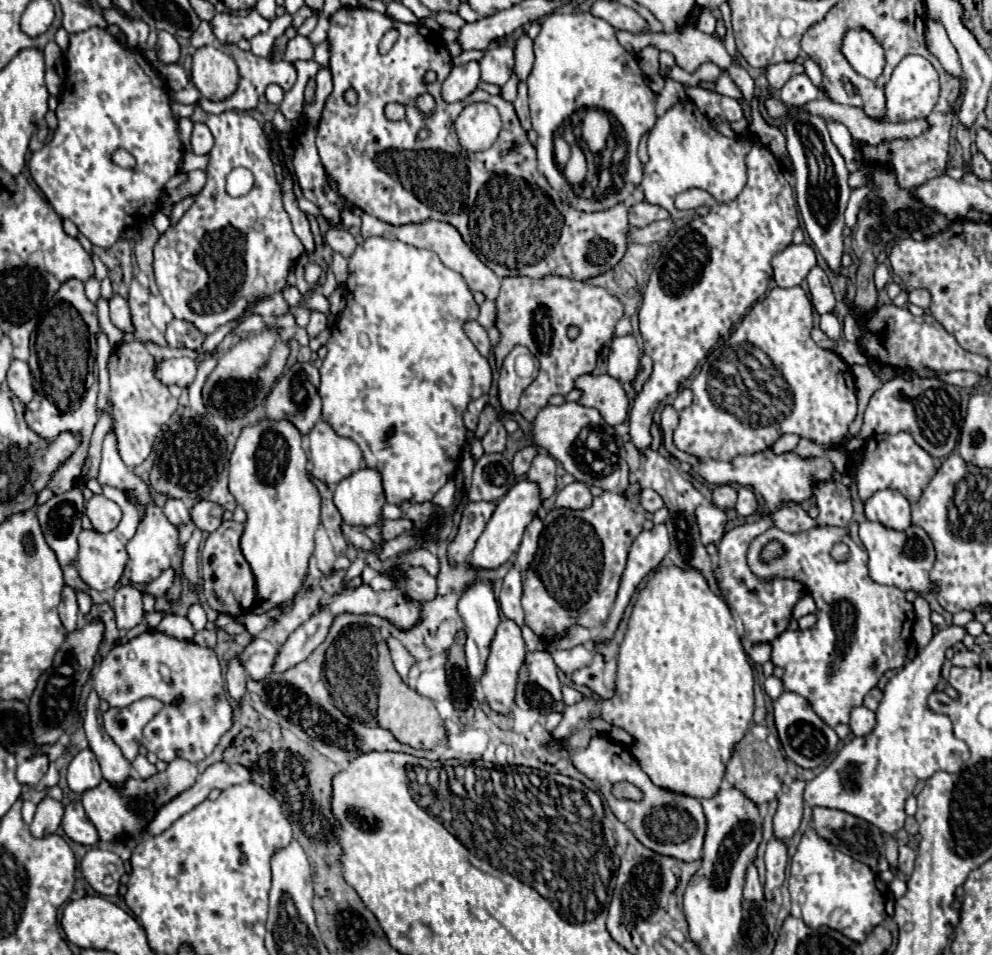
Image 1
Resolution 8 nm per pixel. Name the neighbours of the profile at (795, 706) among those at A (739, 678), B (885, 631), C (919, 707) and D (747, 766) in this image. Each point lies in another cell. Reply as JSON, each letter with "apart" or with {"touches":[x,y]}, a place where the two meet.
{"A":"apart","B":{"touches":[811,707]},"C":{"touches":[831,758]},"D":{"touches":[781,748]}}

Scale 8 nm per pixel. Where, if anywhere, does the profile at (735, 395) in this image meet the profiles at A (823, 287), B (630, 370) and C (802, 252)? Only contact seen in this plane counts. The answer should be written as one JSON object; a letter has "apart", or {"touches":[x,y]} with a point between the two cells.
{"A":{"touches":[810,299]},"B":"apart","C":{"touches":[786,287]}}

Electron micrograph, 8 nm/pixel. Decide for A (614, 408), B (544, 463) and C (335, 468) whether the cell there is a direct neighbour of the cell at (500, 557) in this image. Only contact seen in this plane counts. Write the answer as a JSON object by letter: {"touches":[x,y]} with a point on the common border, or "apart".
{"A":"apart","B":{"touches":[536,487]},"C":"apart"}

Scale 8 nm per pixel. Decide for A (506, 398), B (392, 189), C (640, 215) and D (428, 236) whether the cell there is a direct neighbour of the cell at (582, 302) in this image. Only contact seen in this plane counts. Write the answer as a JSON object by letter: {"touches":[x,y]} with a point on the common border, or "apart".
{"A":{"touches":[511,350]},"B":{"touches":[542,276]},"C":"apart","D":{"touches":[499,289]}}

